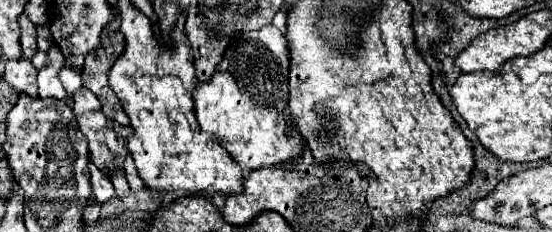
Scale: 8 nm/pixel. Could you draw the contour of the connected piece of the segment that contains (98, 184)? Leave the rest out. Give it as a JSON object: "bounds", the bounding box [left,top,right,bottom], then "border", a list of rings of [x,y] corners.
{"bounds":[89,165,115,203],"border":[[[89,165],[89,173],[91,173],[91,187],[93,187],[95,201],[103,203],[103,201],[111,199],[115,193],[113,193],[113,183],[109,181],[109,177],[95,165]]]}

